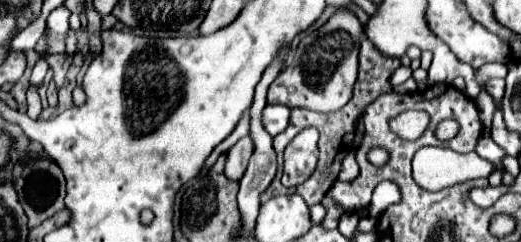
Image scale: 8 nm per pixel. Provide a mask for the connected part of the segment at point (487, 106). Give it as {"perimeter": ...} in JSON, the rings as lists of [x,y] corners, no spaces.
{"perimeter":[[[481,90],[481,94],[477,96],[475,100],[477,108],[479,108],[479,114],[481,114],[481,122],[483,122],[483,132],[489,132],[491,130],[491,118],[493,118],[493,112],[495,112],[495,106],[493,106],[493,98]]]}

